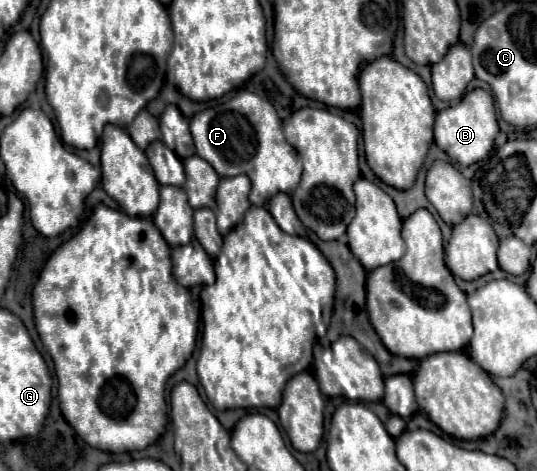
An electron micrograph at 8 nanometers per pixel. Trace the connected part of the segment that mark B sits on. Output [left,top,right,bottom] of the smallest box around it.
[434,89,500,167]

